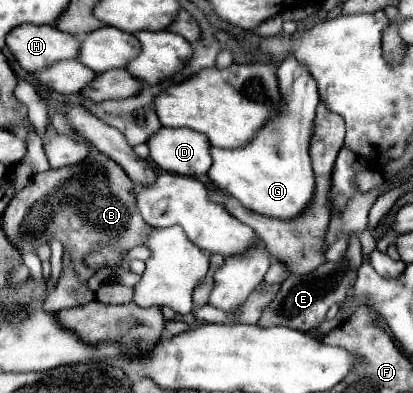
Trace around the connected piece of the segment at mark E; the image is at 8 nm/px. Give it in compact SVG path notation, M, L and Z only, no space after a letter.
M356 235L350 237L346 259L342 261L328 261L320 265L316 271L310 275L290 275L282 285L280 291L276 293L274 301L264 309L258 325L286 325L290 329L310 333L318 327L318 323L326 317L326 311L330 309L332 303L342 303L348 295L348 289L352 281L356 279L356 269L362 265L362 255L360 255L360 241Z

